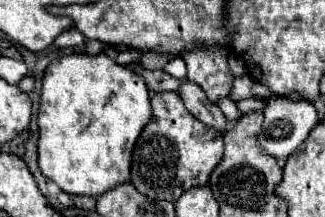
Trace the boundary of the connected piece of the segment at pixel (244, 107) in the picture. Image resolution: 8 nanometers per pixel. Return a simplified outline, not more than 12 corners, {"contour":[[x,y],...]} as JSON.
{"contour":[[253,97],[240,100],[236,105],[243,114],[253,110],[263,112],[264,103]]}

